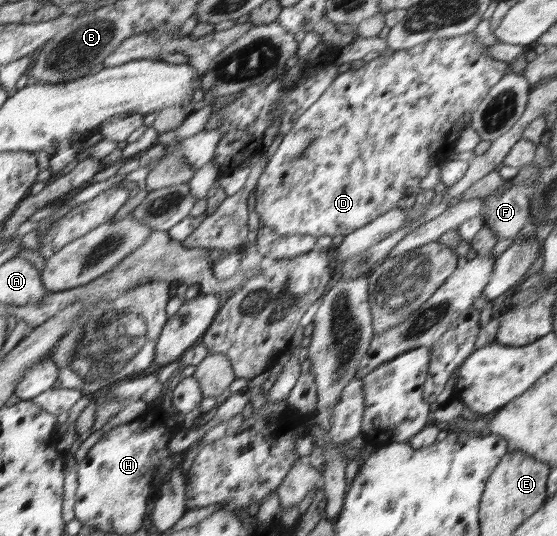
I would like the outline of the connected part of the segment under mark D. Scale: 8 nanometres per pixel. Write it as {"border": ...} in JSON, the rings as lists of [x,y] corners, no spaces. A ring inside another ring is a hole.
{"border":[[[466,33],[466,35],[458,35],[449,39],[434,37],[427,43],[415,46],[415,48],[398,50],[391,57],[380,56],[373,59],[373,61],[365,63],[361,69],[340,73],[330,87],[326,89],[324,95],[319,97],[318,101],[315,101],[305,113],[298,117],[294,127],[283,136],[275,154],[263,168],[254,189],[255,199],[257,200],[255,213],[259,215],[260,227],[269,226],[275,231],[275,234],[283,236],[295,234],[312,235],[317,238],[321,235],[346,236],[353,233],[355,229],[371,223],[379,215],[393,209],[399,203],[399,199],[417,194],[419,183],[429,173],[429,169],[435,167],[435,165],[442,166],[449,161],[449,156],[454,153],[453,147],[455,147],[457,139],[461,137],[461,132],[471,123],[473,112],[485,99],[491,87],[505,75],[507,63],[495,60],[487,54],[487,49],[489,47],[476,42],[475,33]]]}

